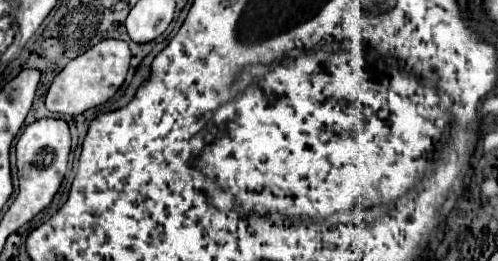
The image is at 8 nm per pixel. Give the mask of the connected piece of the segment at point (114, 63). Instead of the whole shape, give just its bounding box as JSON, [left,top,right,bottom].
[45,39,131,115]

